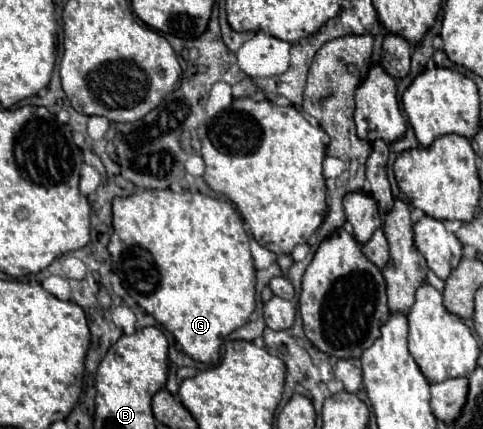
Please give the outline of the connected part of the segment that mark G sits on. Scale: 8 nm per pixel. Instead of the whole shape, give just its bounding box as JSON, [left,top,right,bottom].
[109,190,255,364]

